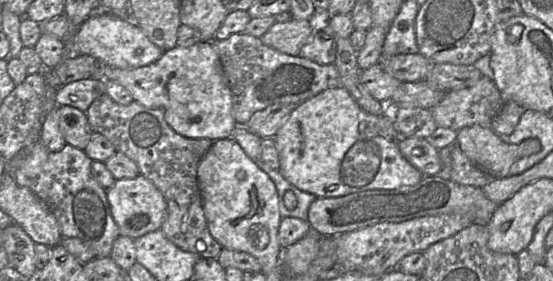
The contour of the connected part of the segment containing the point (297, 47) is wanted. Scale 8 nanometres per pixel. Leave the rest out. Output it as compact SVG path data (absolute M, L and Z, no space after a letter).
M292 19L289 22L274 23L260 40L281 53L298 56L314 32L310 20Z

